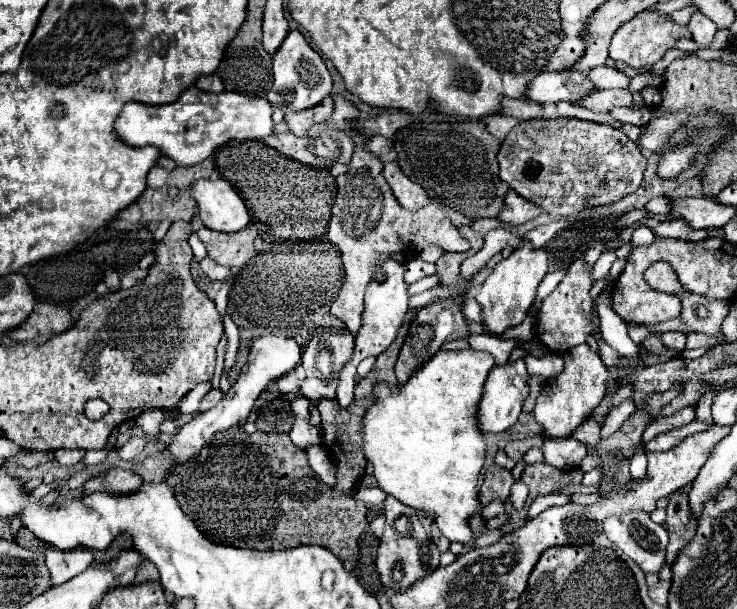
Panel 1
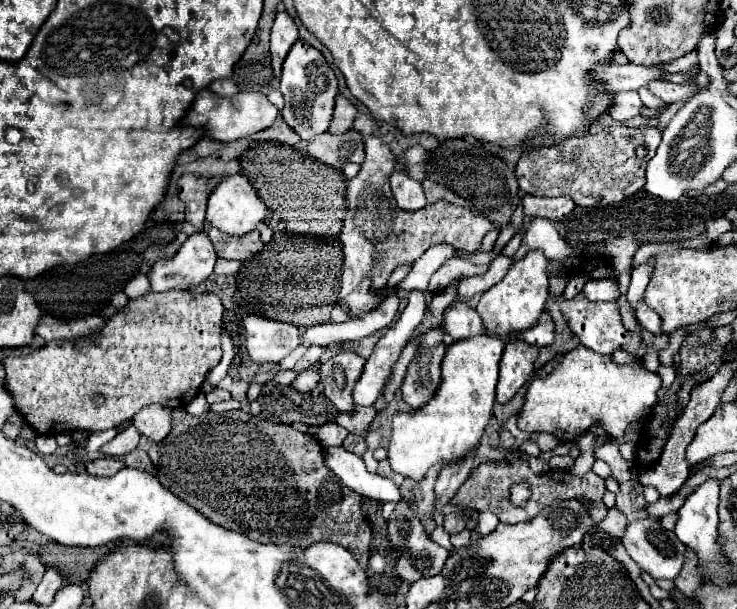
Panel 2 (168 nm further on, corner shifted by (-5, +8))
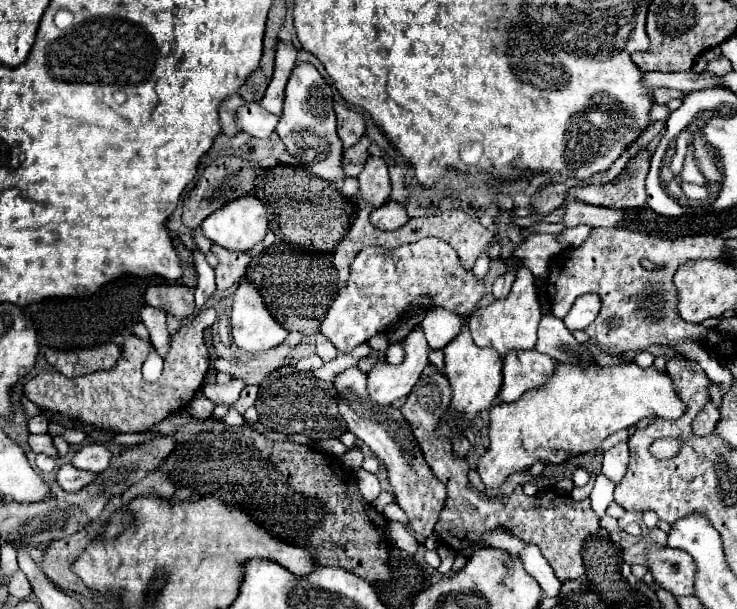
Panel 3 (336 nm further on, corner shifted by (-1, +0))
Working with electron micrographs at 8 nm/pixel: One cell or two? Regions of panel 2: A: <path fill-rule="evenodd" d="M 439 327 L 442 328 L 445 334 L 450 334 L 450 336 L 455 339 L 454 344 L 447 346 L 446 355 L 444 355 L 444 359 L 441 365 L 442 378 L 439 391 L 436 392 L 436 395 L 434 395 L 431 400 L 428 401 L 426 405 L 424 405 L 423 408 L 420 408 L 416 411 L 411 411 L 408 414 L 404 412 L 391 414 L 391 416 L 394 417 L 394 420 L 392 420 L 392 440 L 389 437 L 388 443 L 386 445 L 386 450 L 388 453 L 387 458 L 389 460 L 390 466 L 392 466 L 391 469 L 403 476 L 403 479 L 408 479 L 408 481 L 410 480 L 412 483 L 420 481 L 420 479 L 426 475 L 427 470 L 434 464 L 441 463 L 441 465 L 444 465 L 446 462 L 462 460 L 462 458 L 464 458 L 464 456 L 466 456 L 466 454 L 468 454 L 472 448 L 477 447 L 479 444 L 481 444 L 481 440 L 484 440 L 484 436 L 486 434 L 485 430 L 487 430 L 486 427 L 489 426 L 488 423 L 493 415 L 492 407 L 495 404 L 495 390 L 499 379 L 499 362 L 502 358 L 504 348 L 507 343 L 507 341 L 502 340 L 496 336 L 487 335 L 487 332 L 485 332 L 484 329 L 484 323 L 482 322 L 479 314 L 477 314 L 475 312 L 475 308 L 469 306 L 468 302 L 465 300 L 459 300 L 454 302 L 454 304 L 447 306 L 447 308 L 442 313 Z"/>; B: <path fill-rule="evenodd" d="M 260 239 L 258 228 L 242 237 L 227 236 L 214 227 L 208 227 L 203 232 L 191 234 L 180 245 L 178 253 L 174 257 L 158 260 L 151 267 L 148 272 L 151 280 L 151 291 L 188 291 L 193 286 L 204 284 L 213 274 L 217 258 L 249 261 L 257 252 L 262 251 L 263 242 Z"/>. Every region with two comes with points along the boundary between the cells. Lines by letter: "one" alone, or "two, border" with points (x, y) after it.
A: two, border (486, 335), (482, 333), (455, 340)
B: two, border (206, 230), (211, 244), (217, 257)

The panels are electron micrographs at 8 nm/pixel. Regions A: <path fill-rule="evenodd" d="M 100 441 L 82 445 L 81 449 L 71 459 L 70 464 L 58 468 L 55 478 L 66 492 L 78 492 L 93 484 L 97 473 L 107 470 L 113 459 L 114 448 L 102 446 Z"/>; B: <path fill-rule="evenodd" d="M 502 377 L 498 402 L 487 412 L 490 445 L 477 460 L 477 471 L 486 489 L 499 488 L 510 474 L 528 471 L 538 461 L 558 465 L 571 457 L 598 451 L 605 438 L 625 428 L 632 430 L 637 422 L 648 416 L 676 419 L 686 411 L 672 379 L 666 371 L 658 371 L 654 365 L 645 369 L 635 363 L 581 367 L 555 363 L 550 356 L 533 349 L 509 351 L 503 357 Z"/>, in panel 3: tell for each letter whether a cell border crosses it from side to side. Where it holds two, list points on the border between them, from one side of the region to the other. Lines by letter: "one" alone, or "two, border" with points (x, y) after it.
A: two, border (70, 463), (78, 468), (96, 473)
B: two, border (556, 363), (551, 373), (540, 385), (526, 390), (513, 401), (498, 402)

